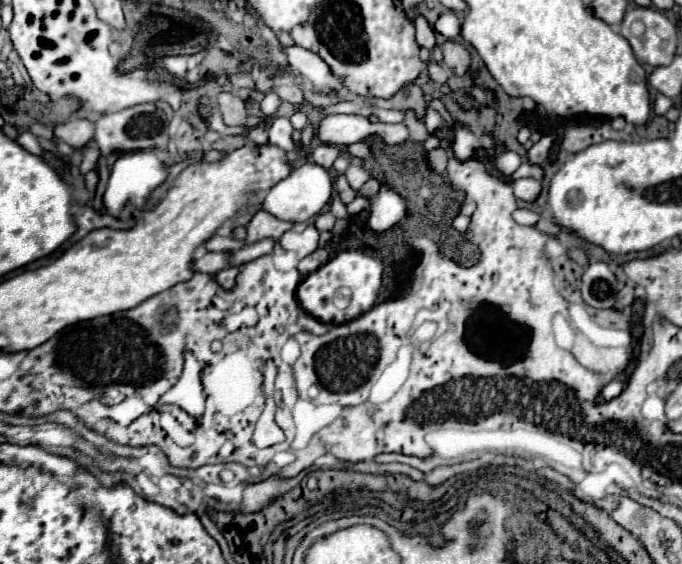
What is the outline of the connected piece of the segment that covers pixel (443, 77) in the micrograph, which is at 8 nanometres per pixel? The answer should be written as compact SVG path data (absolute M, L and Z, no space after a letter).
M430 62L430 64L428 64L428 74L430 74L430 78L432 78L434 82L438 82L438 84L446 84L446 80L448 80L448 70L446 70L444 66L436 64L436 62Z

